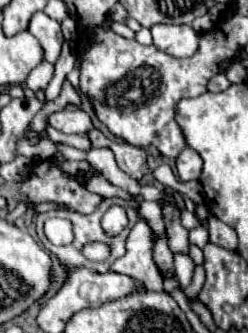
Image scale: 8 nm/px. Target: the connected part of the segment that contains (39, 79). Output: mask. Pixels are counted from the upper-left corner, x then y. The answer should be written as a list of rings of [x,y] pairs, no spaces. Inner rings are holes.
[[[41,62],[35,70],[31,70],[25,86],[31,88],[33,92],[45,90],[54,76],[54,71],[54,66],[51,66],[49,62]]]

